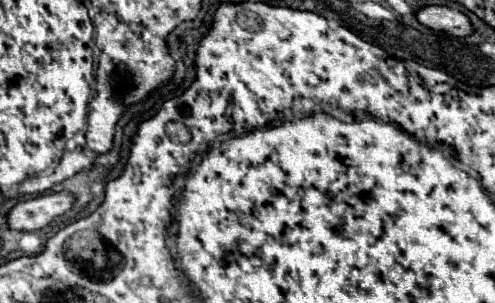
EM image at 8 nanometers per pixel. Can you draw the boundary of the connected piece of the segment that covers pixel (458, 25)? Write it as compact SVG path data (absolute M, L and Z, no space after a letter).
M425 6L417 12L417 20L423 26L429 26L437 32L447 32L457 38L465 38L475 32L471 20L463 12L453 10L449 6Z

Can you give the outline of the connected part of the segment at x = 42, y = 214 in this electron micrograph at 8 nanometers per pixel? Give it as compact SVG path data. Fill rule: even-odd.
M53 192L35 196L31 200L19 202L7 216L7 224L13 230L39 230L47 226L53 218L69 212L75 204L75 194L71 192Z

